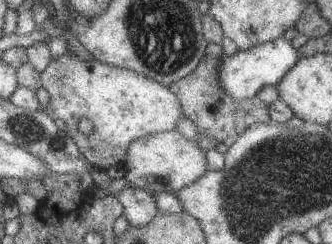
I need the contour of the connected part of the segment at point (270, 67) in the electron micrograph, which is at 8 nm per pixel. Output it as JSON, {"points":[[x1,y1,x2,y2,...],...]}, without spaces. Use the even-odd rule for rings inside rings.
{"points":[[279,38,264,44,252,47,250,50,238,48,231,56,223,56,220,68,221,86,234,98,244,100,254,98,259,90,268,85,277,86,285,77,285,74,298,64,297,49,292,46,292,42]]}

